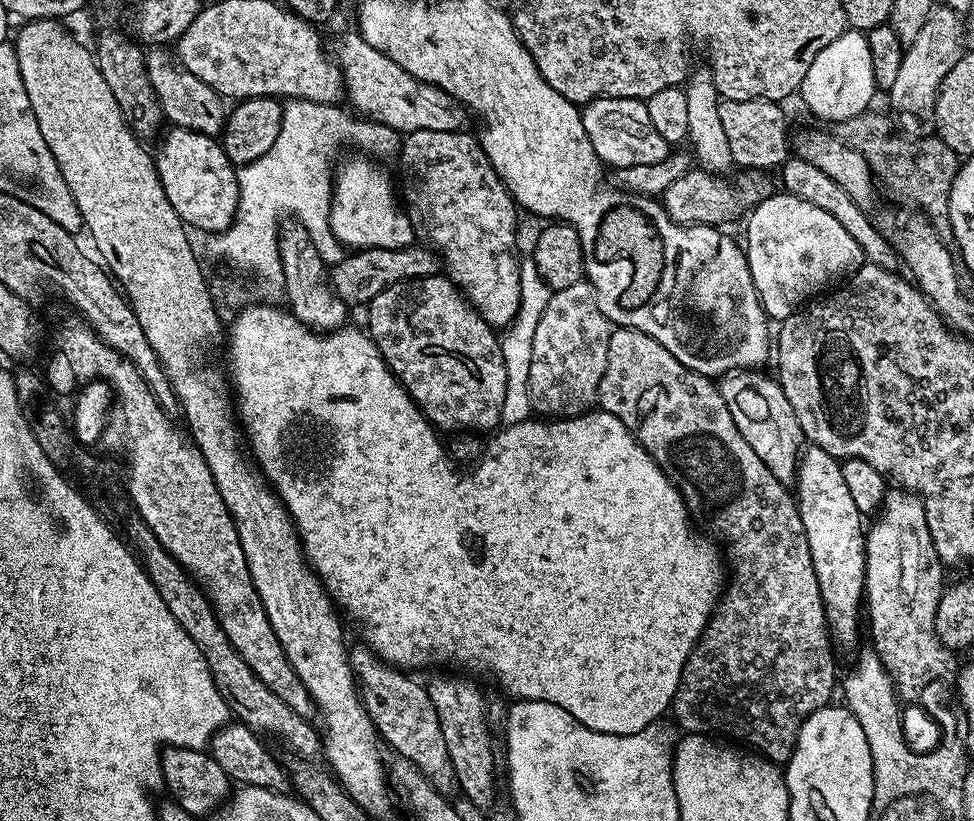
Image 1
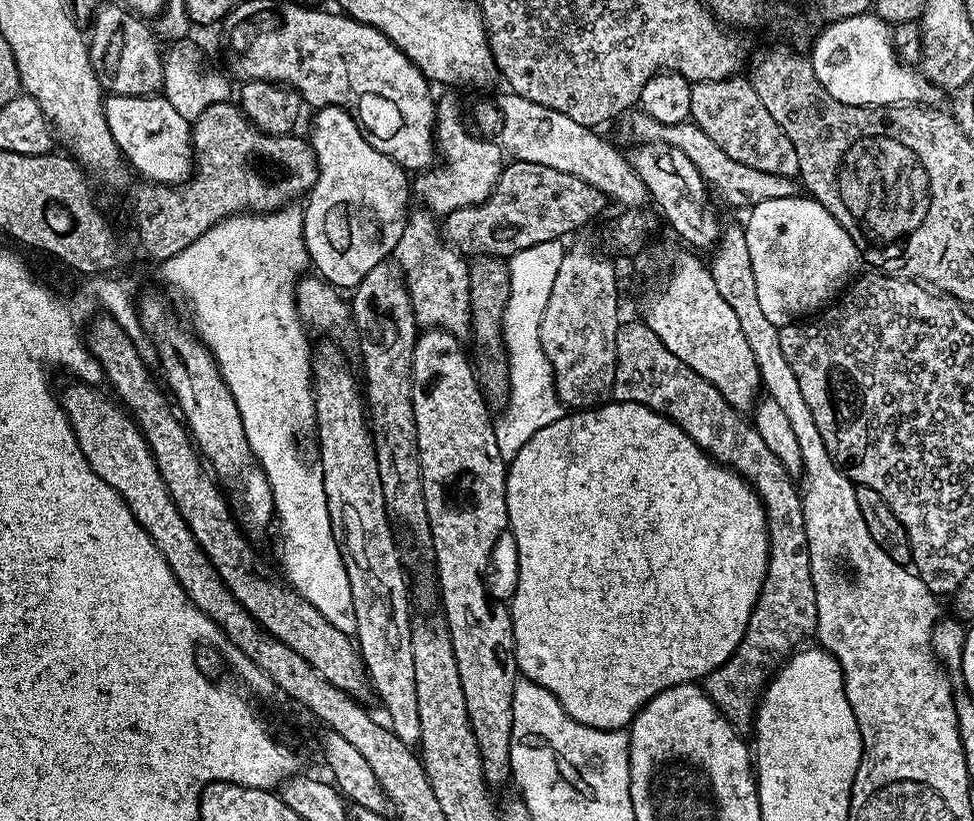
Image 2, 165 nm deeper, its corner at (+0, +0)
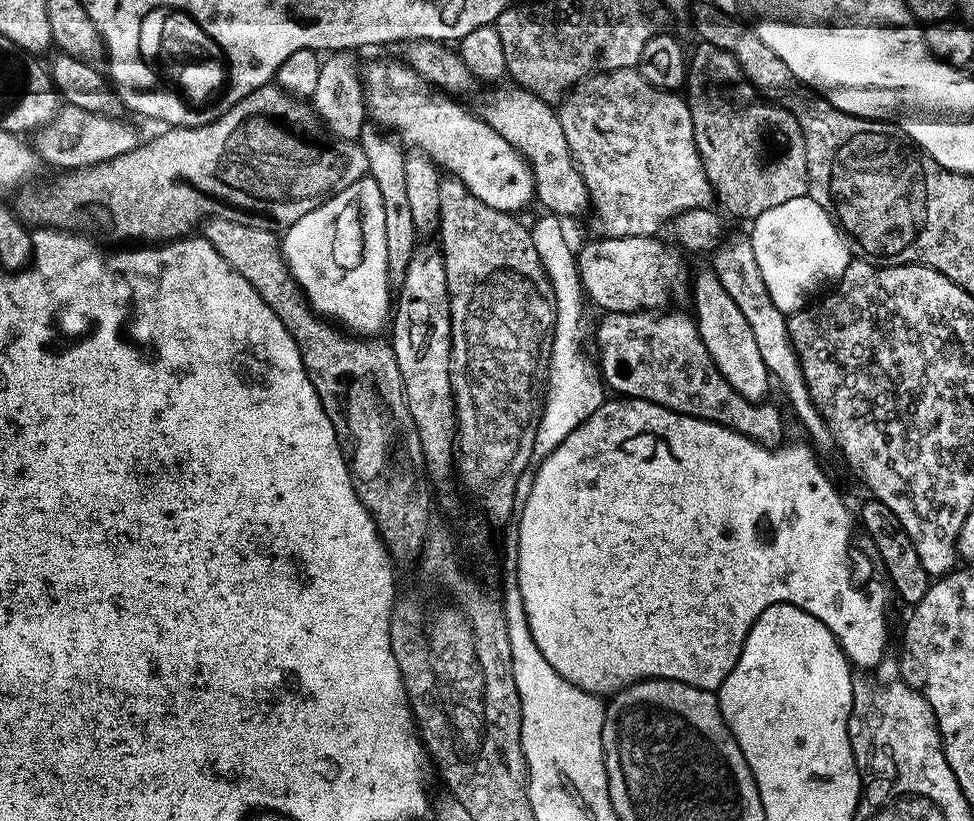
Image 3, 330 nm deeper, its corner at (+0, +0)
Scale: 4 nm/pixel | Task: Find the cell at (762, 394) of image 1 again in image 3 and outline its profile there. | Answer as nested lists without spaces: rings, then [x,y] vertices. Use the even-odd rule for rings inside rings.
[[[652,234],[643,236],[623,236],[622,238],[592,238],[589,244],[584,244],[575,253],[576,273],[580,277],[580,291],[604,308],[605,313],[610,312],[638,312],[641,310],[656,310],[671,298],[672,292],[680,296],[689,291],[690,272],[684,269],[680,261],[681,253],[675,247],[667,248],[657,237]]]

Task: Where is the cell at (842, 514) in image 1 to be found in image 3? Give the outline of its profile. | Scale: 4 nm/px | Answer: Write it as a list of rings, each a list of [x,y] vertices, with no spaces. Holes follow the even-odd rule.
[[[705,270],[705,272],[695,273],[690,284],[690,297],[696,303],[694,319],[696,329],[714,362],[714,366],[742,394],[742,398],[763,401],[768,392],[770,377],[766,362],[762,362],[762,354],[758,351],[758,342],[754,338],[754,330],[750,330],[750,322],[746,322],[746,317],[742,315],[742,310],[738,310],[734,298],[722,290],[722,282],[718,282],[715,272]]]

